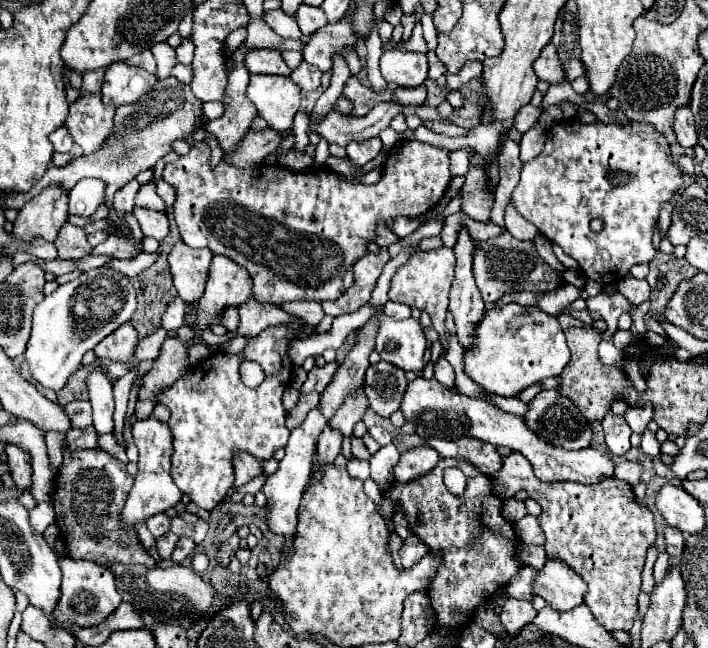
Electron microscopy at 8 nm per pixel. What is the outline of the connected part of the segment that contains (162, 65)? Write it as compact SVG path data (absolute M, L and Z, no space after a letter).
M160 42L160 44L152 46L150 50L152 50L152 54L154 54L156 62L158 62L158 72L156 72L156 76L162 78L162 80L168 78L168 76L172 74L172 68L176 66L174 48L170 48L166 42Z

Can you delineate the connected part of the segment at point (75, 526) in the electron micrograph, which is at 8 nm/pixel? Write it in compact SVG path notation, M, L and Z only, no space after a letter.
M100 448L90 450L64 450L64 462L58 468L56 486L52 504L56 510L56 526L60 528L60 536L70 548L70 556L78 560L92 560L96 564L108 564L108 562L128 562L128 564L144 564L148 568L156 566L156 560L144 550L144 546L138 542L138 538L124 538L124 534L116 532L116 520L120 518L120 510L126 502L128 490L132 488L134 478L126 472L126 466Z

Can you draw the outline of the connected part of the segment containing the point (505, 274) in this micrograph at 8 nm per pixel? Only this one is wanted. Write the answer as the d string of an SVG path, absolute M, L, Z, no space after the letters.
M510 232L476 244L474 278L486 304L500 300L508 292L550 292L562 282L562 276L538 256L530 240L516 240Z

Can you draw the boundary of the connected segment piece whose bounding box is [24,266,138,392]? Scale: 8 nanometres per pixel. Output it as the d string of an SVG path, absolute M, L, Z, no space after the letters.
M110 266L82 272L76 280L58 286L34 310L32 336L24 352L32 368L32 376L44 388L60 390L70 374L80 366L82 356L92 350L104 336L112 334L120 324L128 322L136 312L136 288L132 278Z

